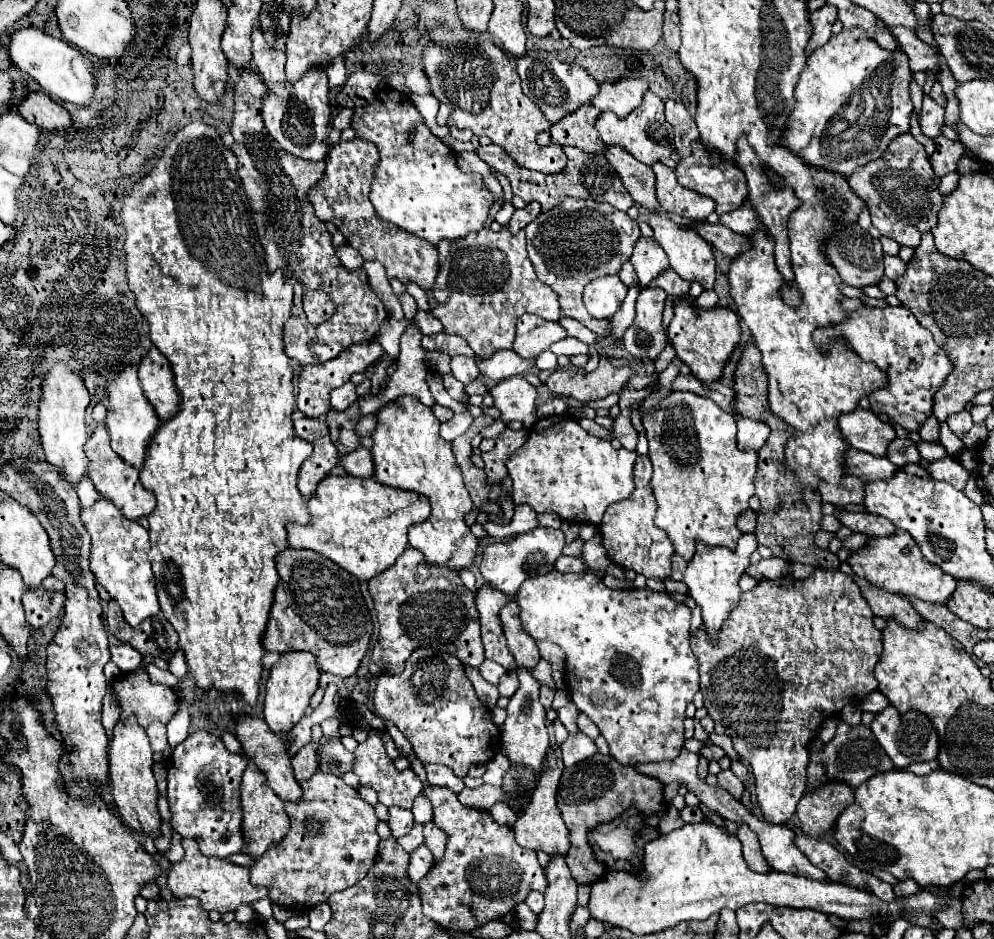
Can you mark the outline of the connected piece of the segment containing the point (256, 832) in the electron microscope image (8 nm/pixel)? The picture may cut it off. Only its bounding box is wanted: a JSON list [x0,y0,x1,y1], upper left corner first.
[240,762,288,860]

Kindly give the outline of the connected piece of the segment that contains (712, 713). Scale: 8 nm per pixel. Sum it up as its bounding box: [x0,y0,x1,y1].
[690,568,882,824]

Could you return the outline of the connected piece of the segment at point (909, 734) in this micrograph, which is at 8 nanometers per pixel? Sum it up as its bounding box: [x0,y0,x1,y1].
[870,706,938,768]

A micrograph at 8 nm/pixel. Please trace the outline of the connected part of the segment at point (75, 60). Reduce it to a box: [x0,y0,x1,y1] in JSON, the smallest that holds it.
[8,26,96,106]

